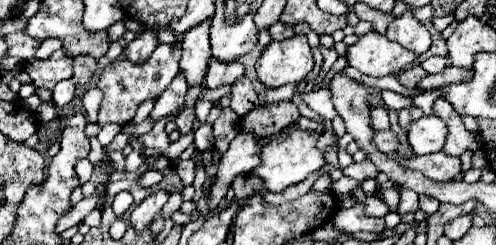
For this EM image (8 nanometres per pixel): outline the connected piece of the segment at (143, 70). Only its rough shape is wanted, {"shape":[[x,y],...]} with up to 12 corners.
{"shape":[[159,44],[145,64],[111,62],[97,88],[97,124],[129,124],[179,72],[181,48]]}

